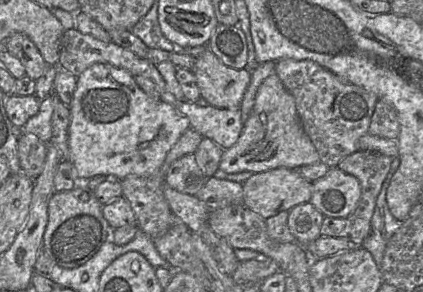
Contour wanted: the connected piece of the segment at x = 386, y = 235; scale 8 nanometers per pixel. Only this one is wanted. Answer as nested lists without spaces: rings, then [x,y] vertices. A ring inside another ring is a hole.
[[[394,157],[390,170],[377,197],[375,210],[371,219],[370,233],[362,244],[360,244],[361,247],[364,247],[372,254],[380,270],[386,245],[389,239],[402,225],[402,222],[391,214],[387,203],[387,189],[394,173],[397,171],[398,163],[400,163],[399,158]]]

